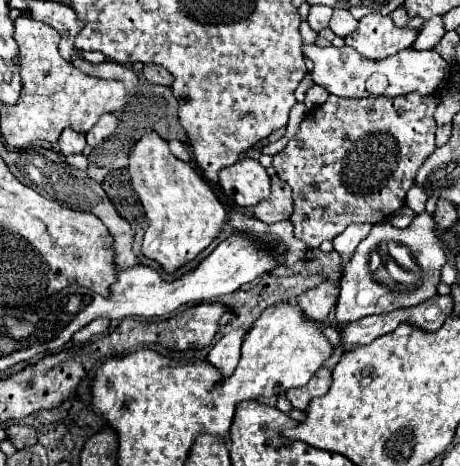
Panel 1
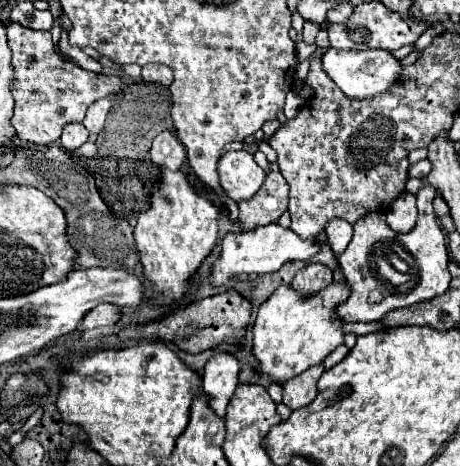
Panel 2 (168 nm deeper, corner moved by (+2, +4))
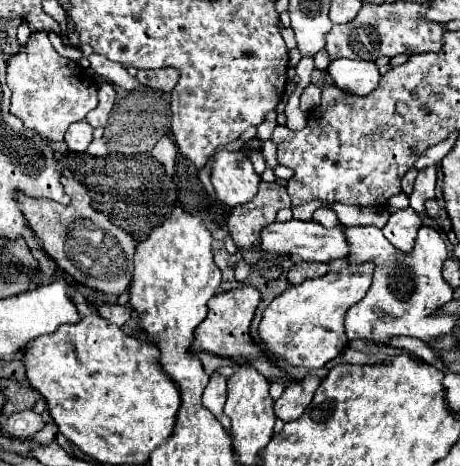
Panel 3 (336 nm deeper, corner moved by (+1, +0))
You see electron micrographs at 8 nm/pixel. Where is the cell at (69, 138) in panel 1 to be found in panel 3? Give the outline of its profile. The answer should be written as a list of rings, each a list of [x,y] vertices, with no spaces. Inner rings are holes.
[[[86,121],[72,123],[72,125],[68,127],[68,131],[66,131],[64,141],[66,141],[66,145],[68,145],[72,151],[84,153],[84,151],[88,149],[90,141],[92,141],[92,133],[94,133],[94,129],[92,129]]]

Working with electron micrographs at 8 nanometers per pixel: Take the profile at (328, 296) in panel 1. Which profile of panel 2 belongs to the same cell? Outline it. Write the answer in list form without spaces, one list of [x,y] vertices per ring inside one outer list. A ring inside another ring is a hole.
[[[311,263],[295,275],[291,287],[295,291],[299,291],[301,299],[307,299],[307,297],[323,291],[327,287],[327,283],[331,283],[331,281],[333,281],[333,271],[329,267],[325,267],[321,263]]]

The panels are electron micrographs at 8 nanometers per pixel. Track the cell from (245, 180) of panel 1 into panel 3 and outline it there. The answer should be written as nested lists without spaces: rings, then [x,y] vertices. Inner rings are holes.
[[[218,151],[214,155],[210,179],[218,201],[228,207],[248,203],[256,195],[260,183],[250,159],[242,151]]]

